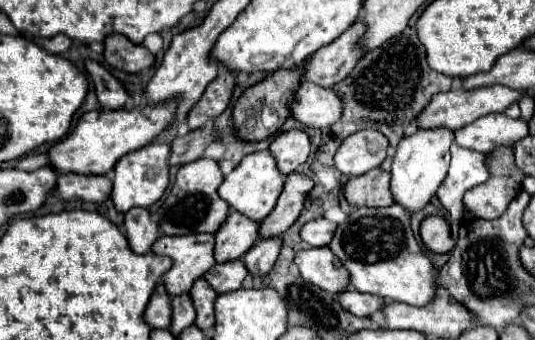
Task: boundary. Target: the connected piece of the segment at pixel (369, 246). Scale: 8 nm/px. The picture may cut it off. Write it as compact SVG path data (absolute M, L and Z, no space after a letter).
M397 203L391 207L383 207L383 209L367 209L367 207L353 209L349 213L349 219L337 227L337 231L329 243L329 249L341 261L341 265L349 271L351 287L361 293L371 293L381 299L393 297L387 301L401 301L401 303L417 305L417 307L429 303L435 297L435 283L433 283L435 269L431 267L431 261L419 247L417 239L413 237L413 231L409 227L409 213L403 207L399 207Z

